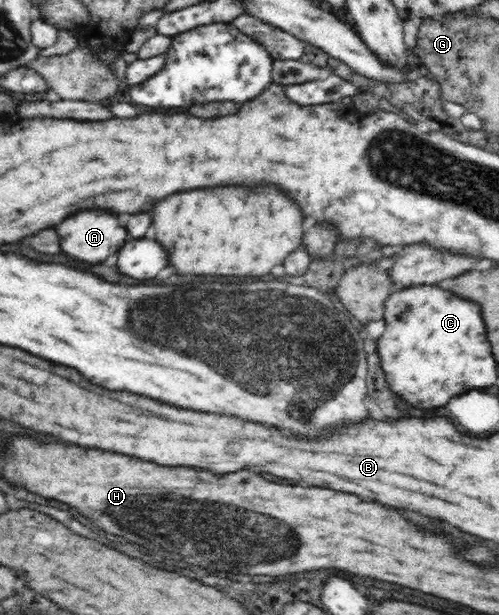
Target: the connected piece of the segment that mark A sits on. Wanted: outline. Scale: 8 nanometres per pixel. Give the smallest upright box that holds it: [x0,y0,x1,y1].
[56,209,126,263]

